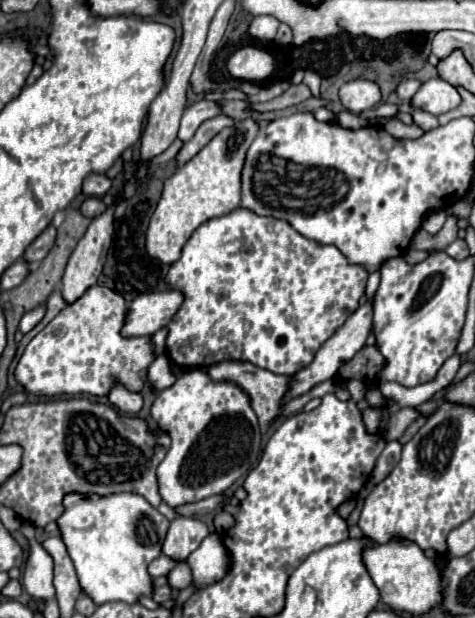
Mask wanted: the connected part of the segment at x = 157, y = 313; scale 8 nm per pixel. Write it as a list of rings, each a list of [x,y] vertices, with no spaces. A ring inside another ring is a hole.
[[[174,289],[160,293],[144,293],[132,301],[128,307],[122,337],[144,337],[162,329],[180,307],[180,293]]]

